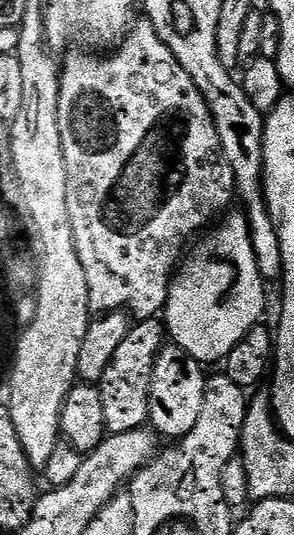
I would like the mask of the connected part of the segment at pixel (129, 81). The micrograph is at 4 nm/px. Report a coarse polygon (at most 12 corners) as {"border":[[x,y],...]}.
{"border":[[138,20],[65,55],[95,315],[153,318],[231,209],[210,103]]}

